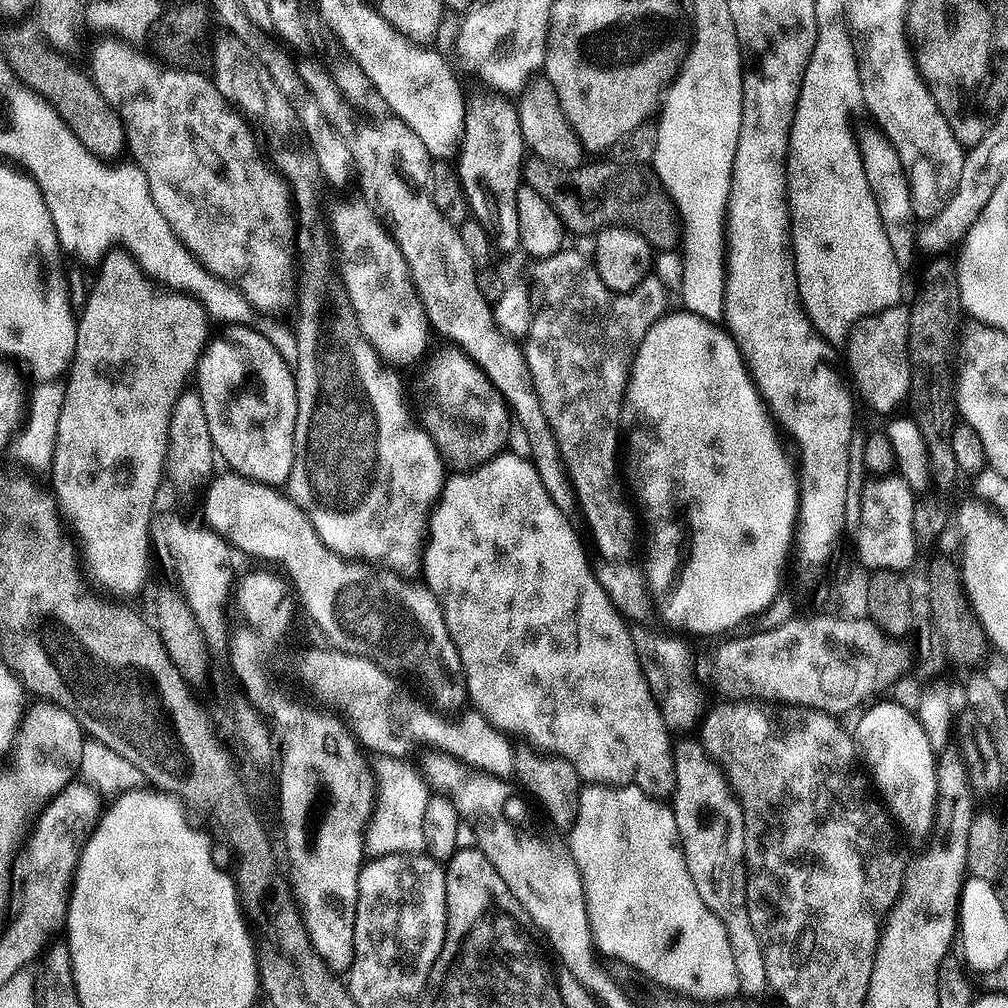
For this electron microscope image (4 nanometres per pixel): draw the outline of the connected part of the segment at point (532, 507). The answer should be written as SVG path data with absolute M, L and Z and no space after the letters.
M508 455L494 456L477 468L457 471L452 474L456 476L449 475L445 479L440 498L428 517L426 543L422 551L422 580L436 595L444 611L446 630L450 630L450 638L454 638L458 658L464 667L467 699L472 699L476 703L473 704L475 709L501 732L513 737L520 736L516 738L523 738L545 752L564 756L566 762L578 770L581 781L614 785L634 783L646 794L657 798L667 797L676 784L672 757L674 742L668 738L670 729L652 697L646 674L642 674L629 625L599 584L597 573L593 566L591 568L588 565L588 556L580 545L579 536L572 529L570 518L562 514L562 510L554 506L550 494L546 494L546 486L542 486L542 478L538 478L538 470L532 465L531 459L524 457L523 460L520 456Z

